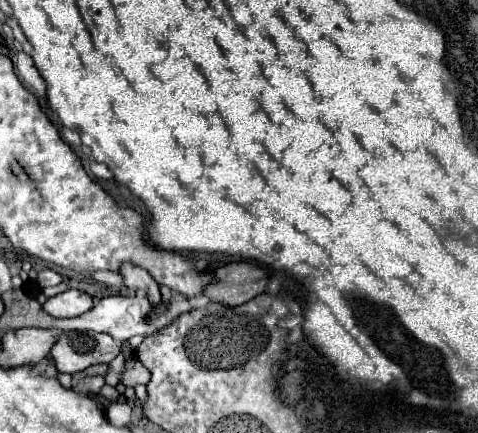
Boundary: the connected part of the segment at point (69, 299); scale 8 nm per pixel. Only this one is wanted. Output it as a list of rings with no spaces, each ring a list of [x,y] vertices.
[[[69,289],[43,303],[43,311],[51,317],[79,317],[93,307],[93,299],[77,289]]]

